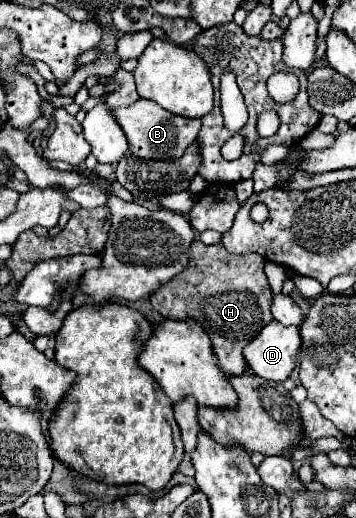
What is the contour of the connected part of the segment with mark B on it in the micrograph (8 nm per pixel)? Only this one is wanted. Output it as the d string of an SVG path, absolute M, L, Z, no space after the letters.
M137 100L133 106L117 108L113 112L115 112L115 118L119 120L119 126L123 128L125 136L129 140L133 156L137 156L137 158L175 160L175 158L183 156L185 148L191 144L191 140L197 138L199 128L201 128L201 120L175 116L149 100Z

